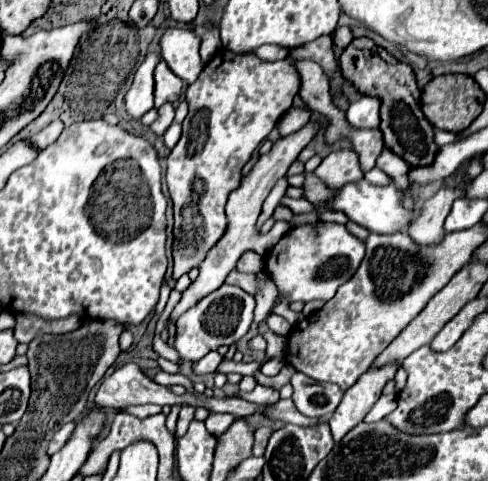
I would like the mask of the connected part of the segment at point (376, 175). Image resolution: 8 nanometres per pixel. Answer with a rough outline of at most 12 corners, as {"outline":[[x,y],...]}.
{"outline":[[372,168],[364,174],[364,180],[374,186],[388,186],[392,178],[380,168]]}

